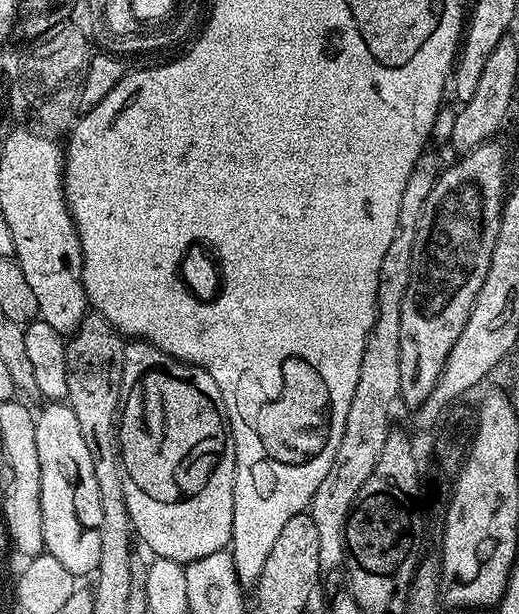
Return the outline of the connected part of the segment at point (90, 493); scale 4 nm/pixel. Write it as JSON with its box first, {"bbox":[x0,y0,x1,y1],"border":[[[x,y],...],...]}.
{"bbox":[35,403,102,579],"border":[[[68,403],[43,404],[42,414],[39,412],[35,420],[36,448],[40,461],[40,509],[43,511],[43,543],[48,552],[64,566],[76,579],[82,579],[85,573],[93,574],[100,563],[100,527],[102,512],[100,511],[100,491],[96,491],[96,475],[92,475],[92,455],[88,455],[88,447],[84,444],[84,434],[80,431],[80,423]]]}

